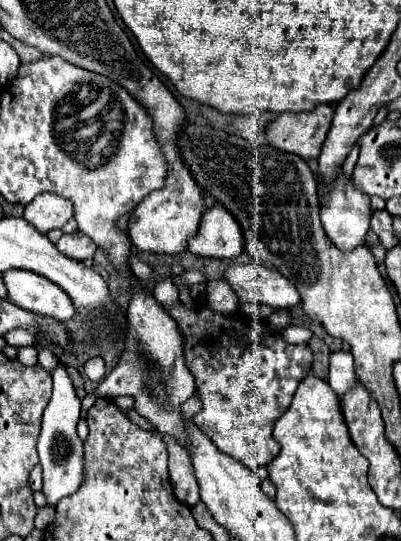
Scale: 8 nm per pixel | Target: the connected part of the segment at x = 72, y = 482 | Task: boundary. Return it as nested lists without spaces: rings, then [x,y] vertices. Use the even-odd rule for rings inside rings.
[[[57,362],[53,370],[53,396],[43,412],[41,420],[41,434],[37,440],[39,464],[43,468],[43,494],[47,504],[57,504],[63,496],[71,496],[79,490],[85,476],[83,464],[83,440],[77,436],[77,422],[81,416],[81,400],[75,394],[71,378],[61,362]],[[59,446],[65,446],[67,452],[61,456]]]

